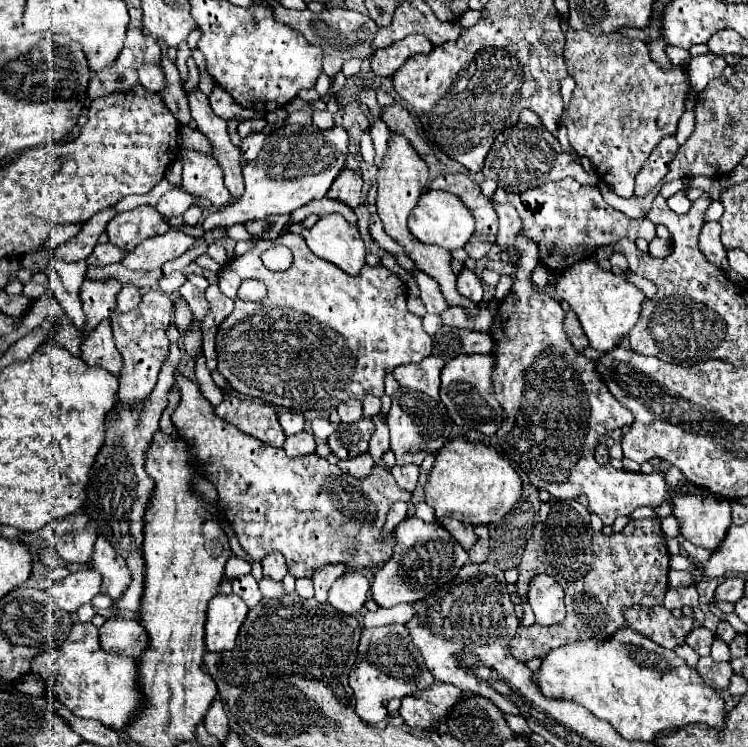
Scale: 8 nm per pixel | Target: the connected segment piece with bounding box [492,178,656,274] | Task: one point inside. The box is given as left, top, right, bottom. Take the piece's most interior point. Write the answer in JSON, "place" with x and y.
{"place":[569,222]}

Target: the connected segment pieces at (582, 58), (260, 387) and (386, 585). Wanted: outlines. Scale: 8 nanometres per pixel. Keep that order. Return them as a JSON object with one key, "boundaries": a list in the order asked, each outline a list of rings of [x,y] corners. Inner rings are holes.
{"boundaries":[[[[566,30],[564,60],[568,74],[576,80],[562,122],[572,148],[590,158],[600,178],[624,198],[634,194],[634,178],[650,152],[666,134],[676,134],[688,94],[688,72],[684,66],[664,70],[652,58],[642,40],[592,36],[584,30]]],[[[286,232],[278,240],[258,240],[258,244],[242,256],[236,256],[218,274],[220,290],[234,300],[234,312],[218,328],[218,372],[230,382],[230,386],[244,396],[252,396],[272,406],[290,410],[332,410],[340,400],[362,400],[368,392],[382,396],[384,376],[402,364],[420,362],[432,354],[432,338],[424,332],[422,320],[408,312],[406,284],[398,274],[384,266],[362,266],[362,274],[350,276],[334,264],[316,258],[306,246],[302,236]],[[274,244],[284,244],[292,250],[294,262],[284,272],[268,270],[260,254]],[[248,280],[262,280],[268,288],[268,296],[260,302],[242,302],[238,298],[238,286]]],[[[408,516],[396,526],[394,536],[396,536],[394,554],[388,562],[382,564],[382,568],[376,570],[370,588],[372,600],[380,608],[392,608],[402,602],[412,604],[422,600],[428,594],[436,592],[446,582],[450,582],[458,574],[458,570],[464,564],[468,564],[468,552],[438,522],[426,524],[420,518]]]]}

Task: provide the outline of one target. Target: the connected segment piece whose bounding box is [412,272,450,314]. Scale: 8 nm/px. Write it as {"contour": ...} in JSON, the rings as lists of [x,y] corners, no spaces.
{"contour":[[[412,272],[412,276],[416,278],[416,282],[418,282],[418,286],[420,286],[420,298],[422,298],[424,306],[426,306],[426,310],[428,310],[430,314],[442,314],[444,310],[450,308],[450,306],[446,304],[446,300],[444,300],[442,292],[440,292],[438,282],[436,282],[434,278],[430,278],[430,276],[424,274],[424,272]]]}

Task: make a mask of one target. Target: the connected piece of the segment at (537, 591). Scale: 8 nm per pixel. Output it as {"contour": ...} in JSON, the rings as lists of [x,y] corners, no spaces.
{"contour":[[[536,574],[530,580],[528,602],[536,614],[536,622],[554,622],[554,616],[564,612],[564,594],[560,584],[548,574]]]}

